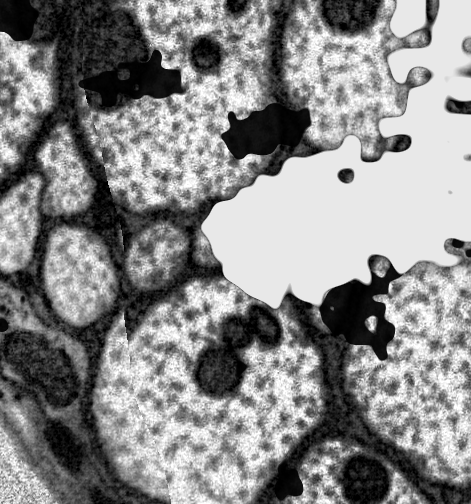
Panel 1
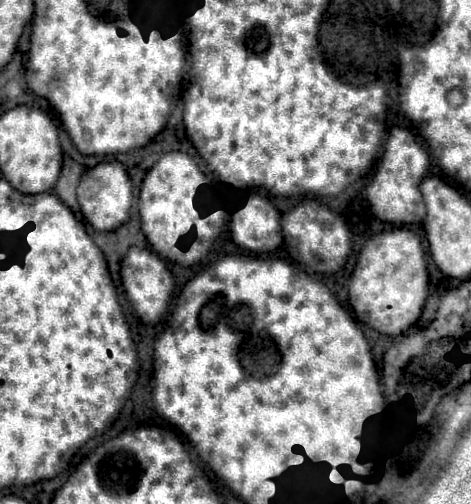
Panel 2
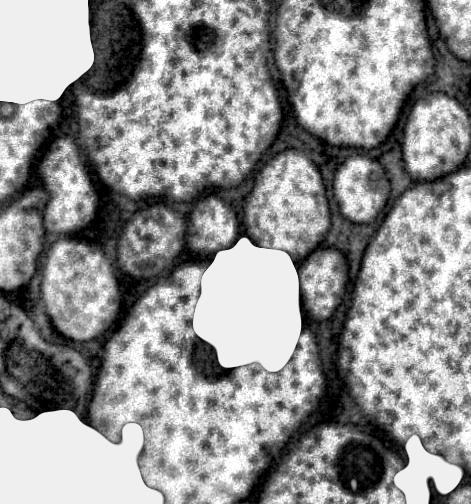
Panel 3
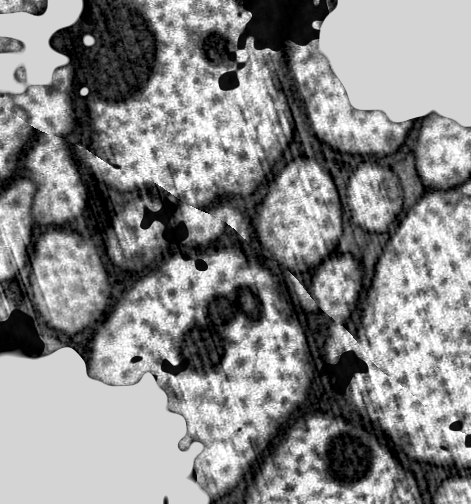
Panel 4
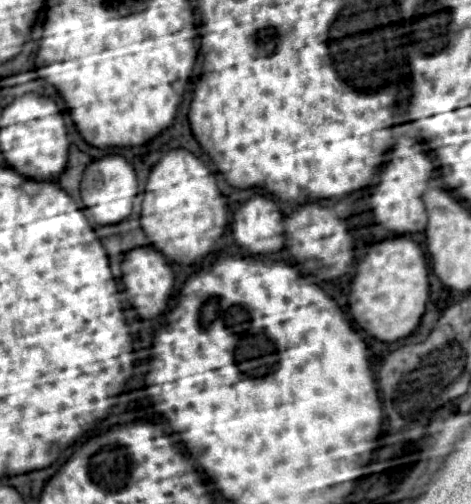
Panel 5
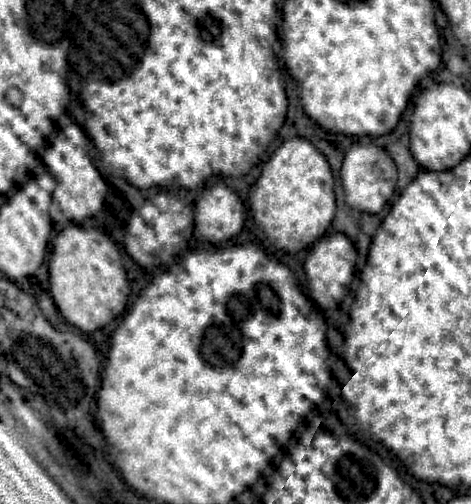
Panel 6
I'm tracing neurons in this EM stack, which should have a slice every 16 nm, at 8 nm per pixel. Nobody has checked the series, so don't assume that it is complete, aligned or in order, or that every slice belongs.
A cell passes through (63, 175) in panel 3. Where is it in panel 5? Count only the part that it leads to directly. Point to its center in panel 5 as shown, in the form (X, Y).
(397, 203)

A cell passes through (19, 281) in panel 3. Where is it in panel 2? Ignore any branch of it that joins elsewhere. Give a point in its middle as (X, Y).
(461, 244)

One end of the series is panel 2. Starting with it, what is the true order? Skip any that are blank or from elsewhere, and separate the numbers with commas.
2, 1, 6, 4, 5, 3

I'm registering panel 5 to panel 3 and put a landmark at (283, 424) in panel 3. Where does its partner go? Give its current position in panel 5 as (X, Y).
(187, 424)

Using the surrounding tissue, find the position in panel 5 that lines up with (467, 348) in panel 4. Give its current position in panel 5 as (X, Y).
(15, 340)

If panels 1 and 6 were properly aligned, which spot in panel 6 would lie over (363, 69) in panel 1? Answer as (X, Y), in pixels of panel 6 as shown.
(366, 44)

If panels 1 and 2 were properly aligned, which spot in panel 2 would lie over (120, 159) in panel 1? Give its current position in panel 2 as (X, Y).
(348, 139)

